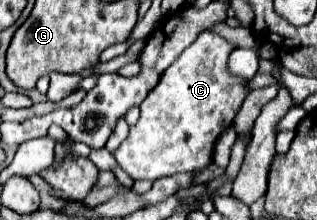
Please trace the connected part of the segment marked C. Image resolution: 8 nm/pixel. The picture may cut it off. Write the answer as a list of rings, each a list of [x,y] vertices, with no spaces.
[[[202,32],[192,46],[188,46],[174,64],[162,74],[158,86],[146,96],[140,104],[140,120],[134,128],[130,128],[130,136],[116,150],[114,158],[118,166],[132,180],[158,180],[162,176],[172,176],[180,172],[202,172],[210,166],[214,156],[214,144],[220,134],[232,126],[234,114],[238,114],[238,106],[242,106],[246,98],[246,78],[238,78],[228,70],[228,56],[234,46],[214,32]]]

